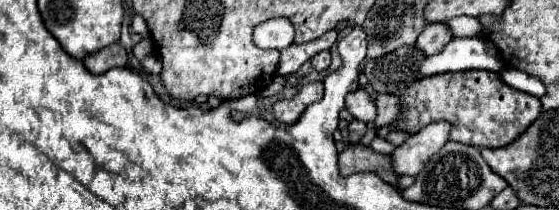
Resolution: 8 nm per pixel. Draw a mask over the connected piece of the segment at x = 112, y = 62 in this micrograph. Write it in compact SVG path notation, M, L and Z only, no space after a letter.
M116 42L114 46L110 46L110 48L120 48L118 50L118 54L114 54L112 50L100 50L100 52L96 52L96 54L90 54L90 56L86 56L84 58L84 66L92 72L92 74L104 74L104 72L108 72L110 68L114 68L114 66L126 66L128 64L128 54L126 54L126 50L124 50L124 46L120 44L120 42Z

